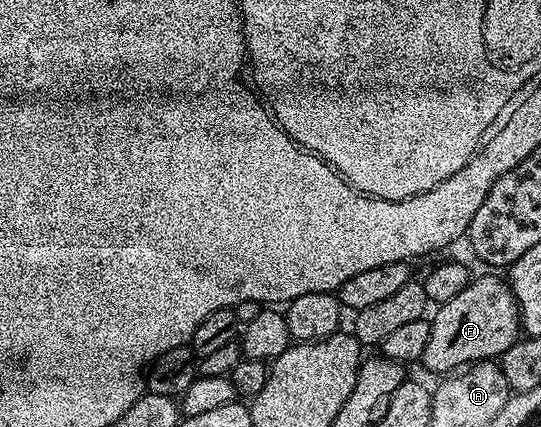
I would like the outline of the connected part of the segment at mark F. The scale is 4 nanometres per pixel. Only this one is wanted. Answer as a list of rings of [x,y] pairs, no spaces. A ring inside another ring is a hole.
[[[480,277],[469,280],[468,286],[454,299],[439,306],[431,314],[430,339],[426,339],[422,365],[432,373],[448,375],[469,365],[498,359],[521,336],[520,309],[507,280]]]

